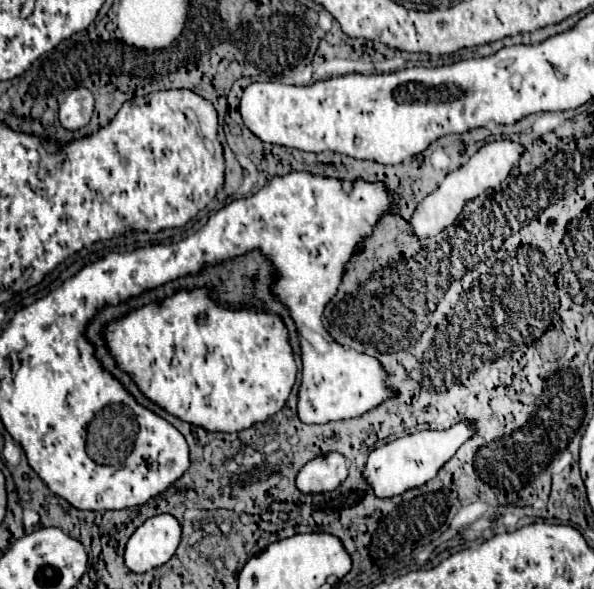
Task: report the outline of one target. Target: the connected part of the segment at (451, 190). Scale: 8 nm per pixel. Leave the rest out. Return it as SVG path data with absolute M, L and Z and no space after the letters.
M497 140L497 142L489 142L483 148L479 148L469 158L467 164L449 172L445 176L445 180L437 186L437 190L433 190L427 198L423 198L419 202L419 206L415 208L415 214L409 220L413 234L421 240L421 238L431 238L431 236L451 228L457 222L457 218L467 202L477 198L481 192L489 190L491 186L499 186L507 178L507 174L515 166L515 162L523 156L523 150L525 148L521 144L511 142L511 140Z

